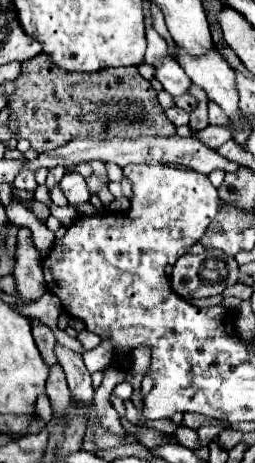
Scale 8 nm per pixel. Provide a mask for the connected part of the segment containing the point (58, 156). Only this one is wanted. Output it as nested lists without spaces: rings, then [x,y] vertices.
[[[143,136],[143,138],[75,138],[71,142],[67,142],[61,148],[55,148],[51,152],[43,152],[39,154],[37,160],[27,162],[27,166],[31,170],[37,170],[41,166],[45,168],[53,168],[53,166],[69,166],[69,164],[81,164],[81,162],[89,162],[89,160],[101,160],[101,162],[113,162],[123,166],[129,164],[183,164],[187,168],[193,168],[201,174],[209,174],[217,168],[231,172],[237,170],[239,164],[225,160],[223,156],[219,156],[215,150],[207,148],[203,142],[199,142],[195,136],[189,138],[181,138],[181,136]]]

